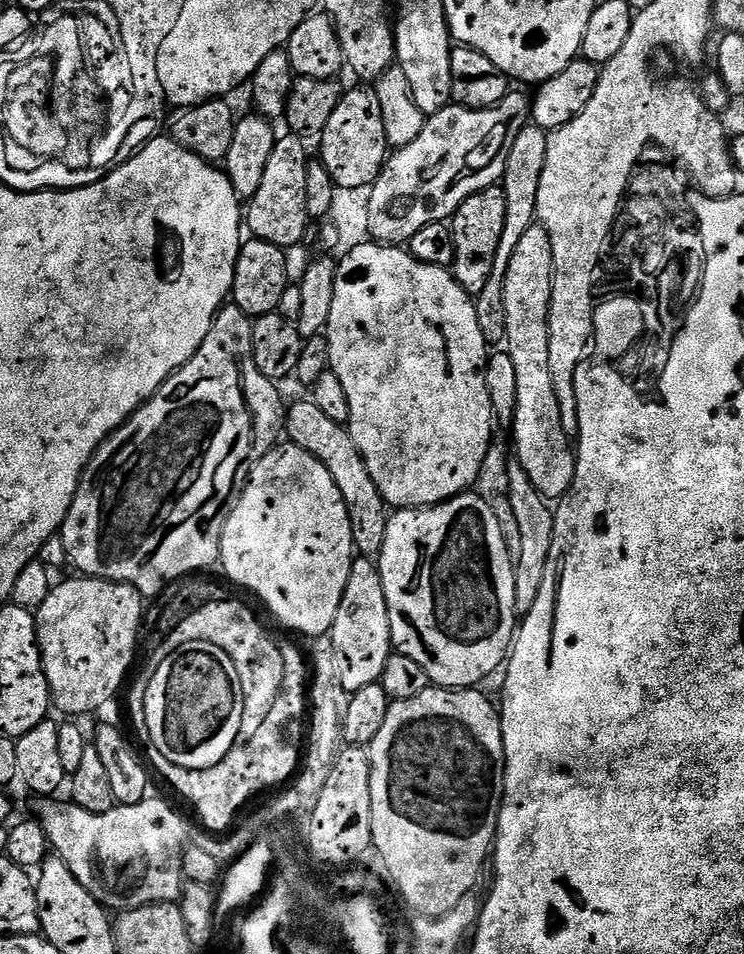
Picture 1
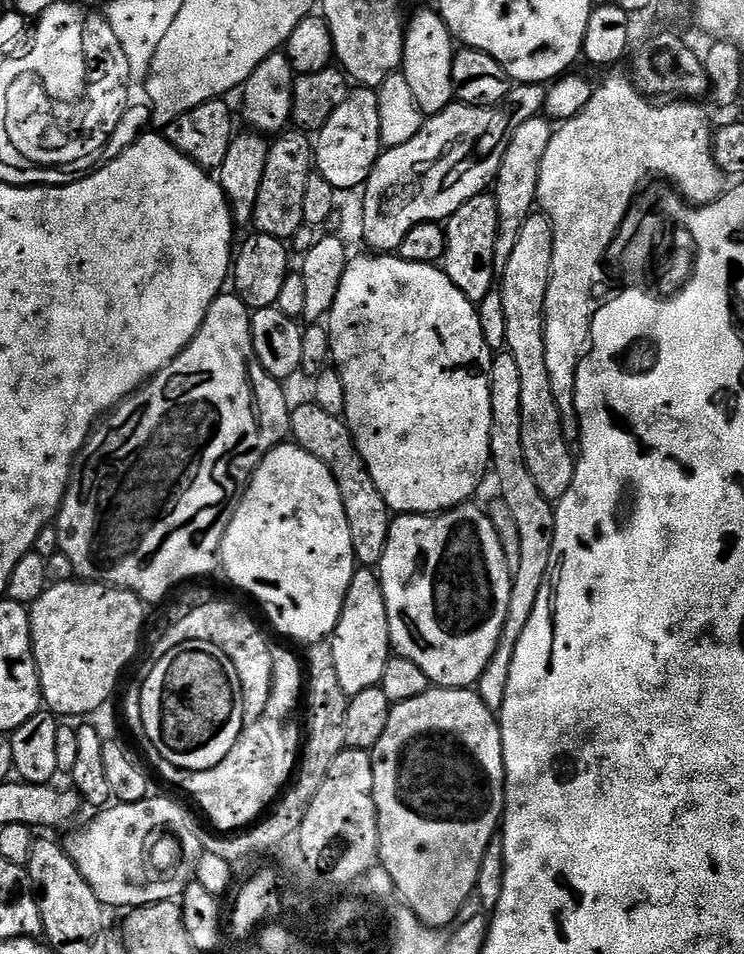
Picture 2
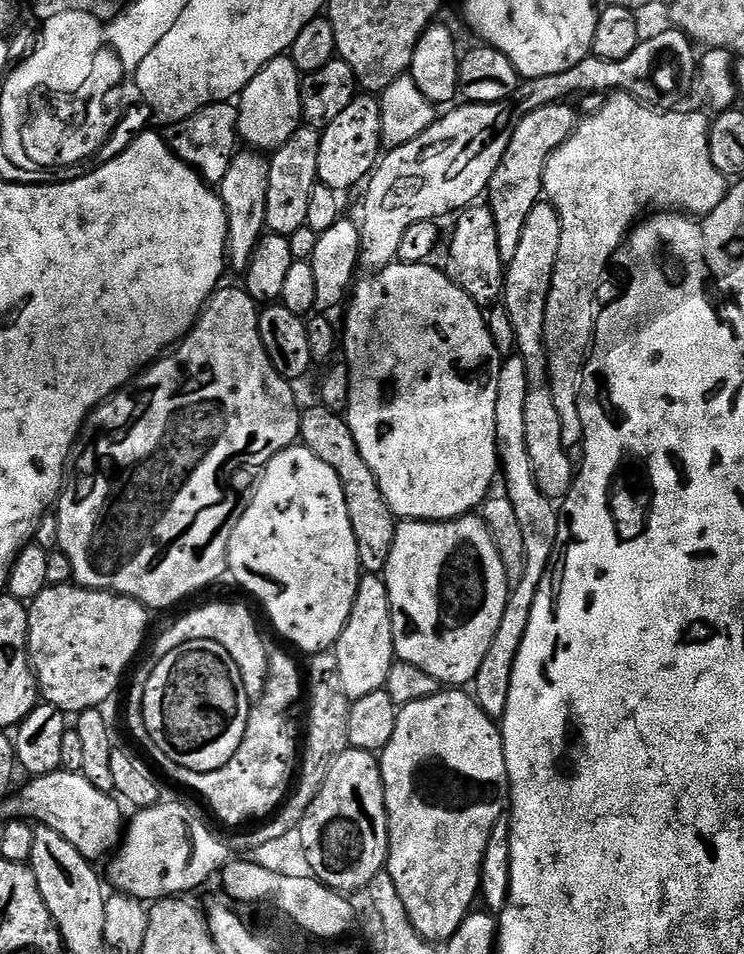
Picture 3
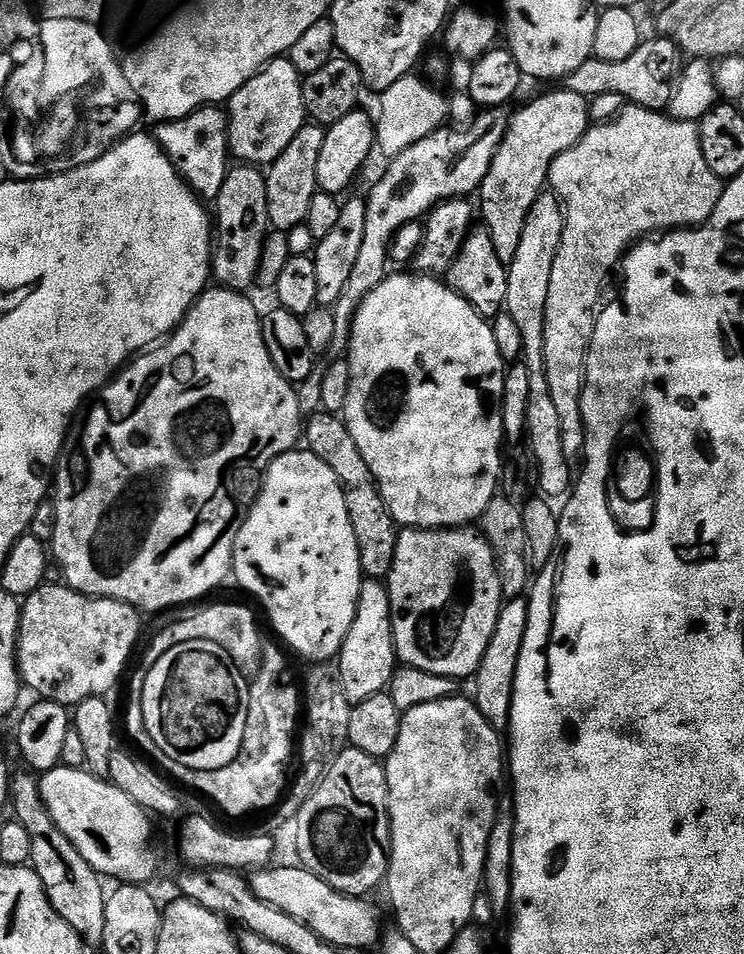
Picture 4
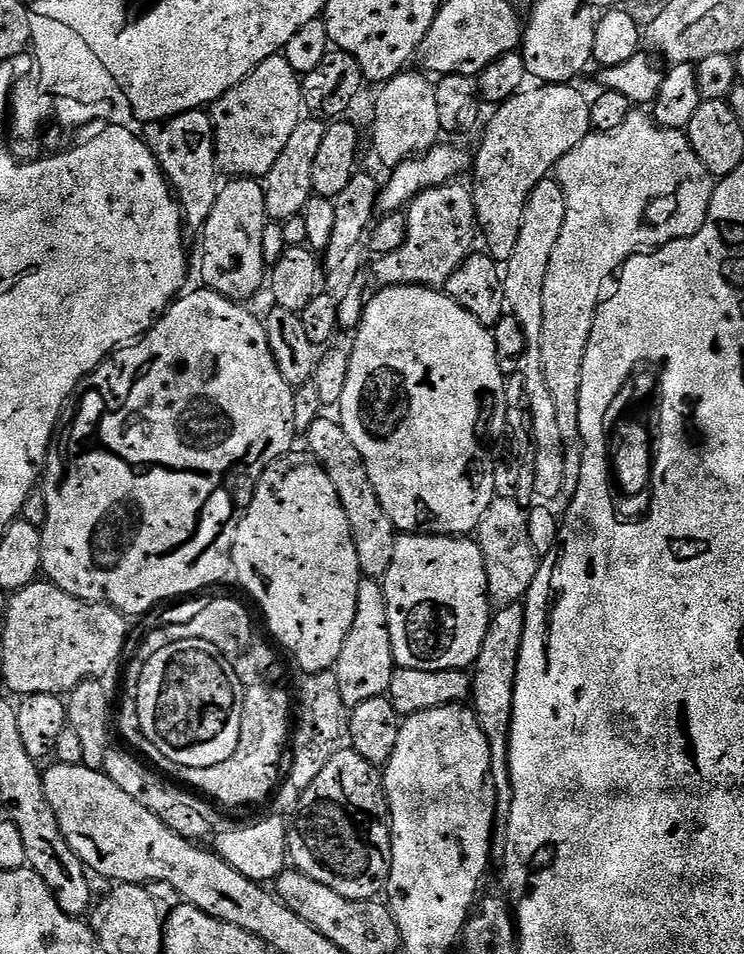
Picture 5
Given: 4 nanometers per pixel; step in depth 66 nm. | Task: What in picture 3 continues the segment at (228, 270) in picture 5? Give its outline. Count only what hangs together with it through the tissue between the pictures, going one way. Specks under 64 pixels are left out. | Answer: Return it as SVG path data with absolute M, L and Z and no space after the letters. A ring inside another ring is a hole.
M240 150L230 162L230 170L226 170L226 178L218 186L218 195L224 203L228 216L228 242L226 260L239 270L247 269L250 258L256 249L256 243L266 232L266 190L270 170L269 157L256 150Z

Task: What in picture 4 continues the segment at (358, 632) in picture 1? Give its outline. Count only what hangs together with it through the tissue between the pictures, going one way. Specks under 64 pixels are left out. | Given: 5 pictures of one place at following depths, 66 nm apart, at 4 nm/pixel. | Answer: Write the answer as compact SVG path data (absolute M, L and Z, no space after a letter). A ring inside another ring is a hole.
M365 579L362 590L358 594L354 622L346 634L346 642L340 647L338 667L340 670L340 684L344 687L346 698L354 706L362 703L366 698L381 695L391 682L392 676L398 667L398 657L396 654L394 634L392 633L392 607L390 606L390 594L388 593L387 583L385 583L383 579Z

